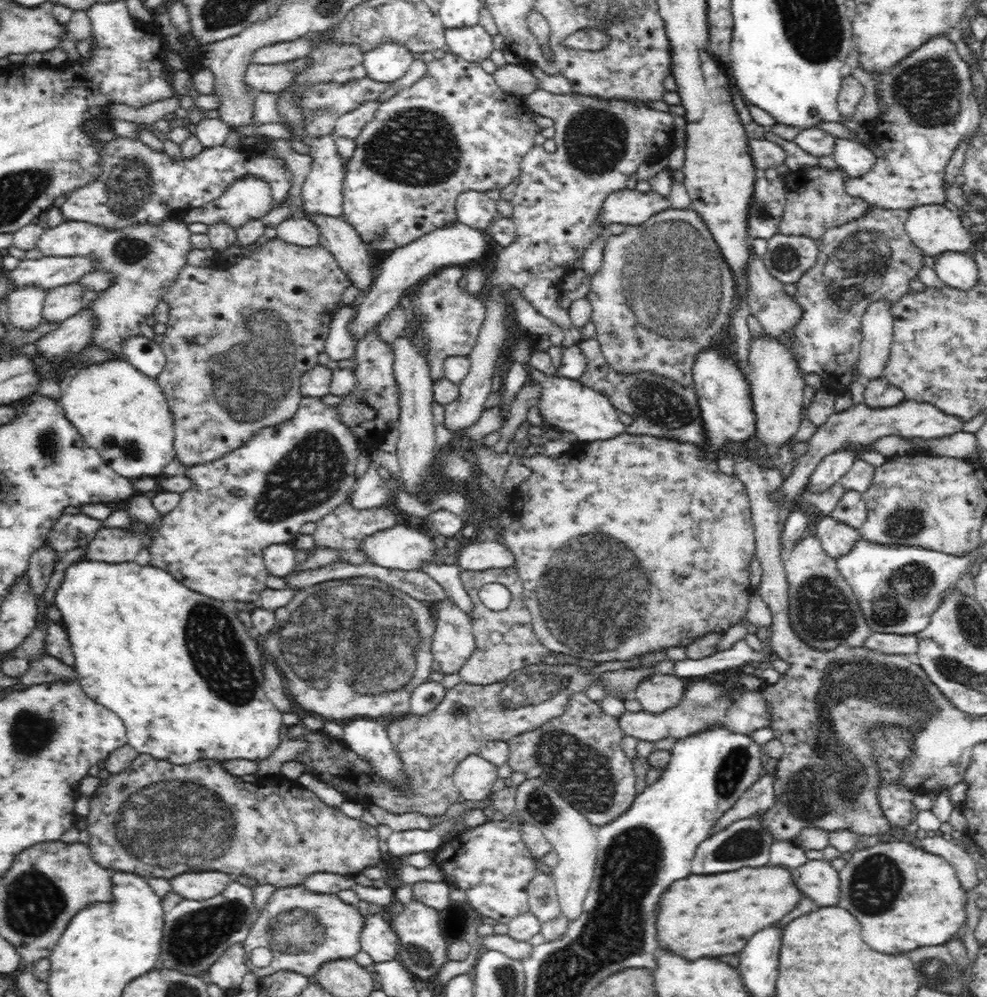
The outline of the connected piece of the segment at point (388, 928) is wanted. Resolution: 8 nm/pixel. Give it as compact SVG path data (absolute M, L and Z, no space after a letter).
M382 914L365 916L365 922L359 938L361 950L372 957L374 964L381 962L390 962L397 959L398 949L400 949L400 939L395 933L391 922L386 921Z

